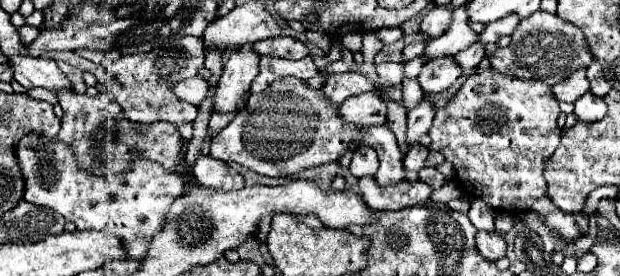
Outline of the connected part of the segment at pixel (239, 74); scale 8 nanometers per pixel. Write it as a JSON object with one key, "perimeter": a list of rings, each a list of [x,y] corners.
{"perimeter":[[[243,44],[229,56],[217,86],[217,96],[213,102],[215,112],[231,112],[237,108],[239,100],[259,74],[259,60],[261,56],[253,50],[253,44]]]}

